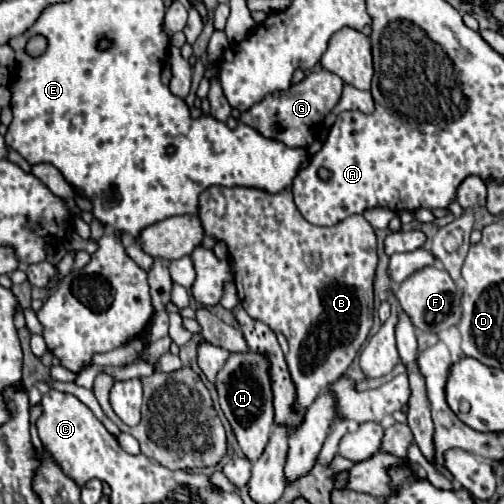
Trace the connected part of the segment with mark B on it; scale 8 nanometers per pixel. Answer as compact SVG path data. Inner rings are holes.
M212 186L202 192L198 214L204 232L228 246L234 284L244 310L254 320L260 320L270 328L280 328L286 336L290 344L286 362L298 388L298 408L306 410L318 394L346 372L354 354L358 354L370 334L374 318L374 274L378 264L374 228L364 216L348 216L330 228L310 224L298 212L290 186L278 194L248 186Z

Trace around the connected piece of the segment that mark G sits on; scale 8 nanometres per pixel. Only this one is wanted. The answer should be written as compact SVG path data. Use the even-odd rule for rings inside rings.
M318 70L308 74L302 82L290 86L286 92L272 92L252 108L240 114L240 122L260 132L264 138L278 138L288 148L310 148L322 130L324 118L332 112L336 102L340 100L344 82L332 72ZM278 124L282 124L282 132L278 132Z

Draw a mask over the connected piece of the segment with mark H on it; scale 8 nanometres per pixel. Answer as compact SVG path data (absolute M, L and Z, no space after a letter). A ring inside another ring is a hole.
M254 352L246 354L230 354L230 360L226 360L226 368L218 374L218 396L220 406L224 410L224 416L228 418L234 436L240 444L240 450L250 462L256 462L268 440L274 426L274 408L272 408L272 392L270 392L270 378L268 378L268 366L266 356L258 356Z

